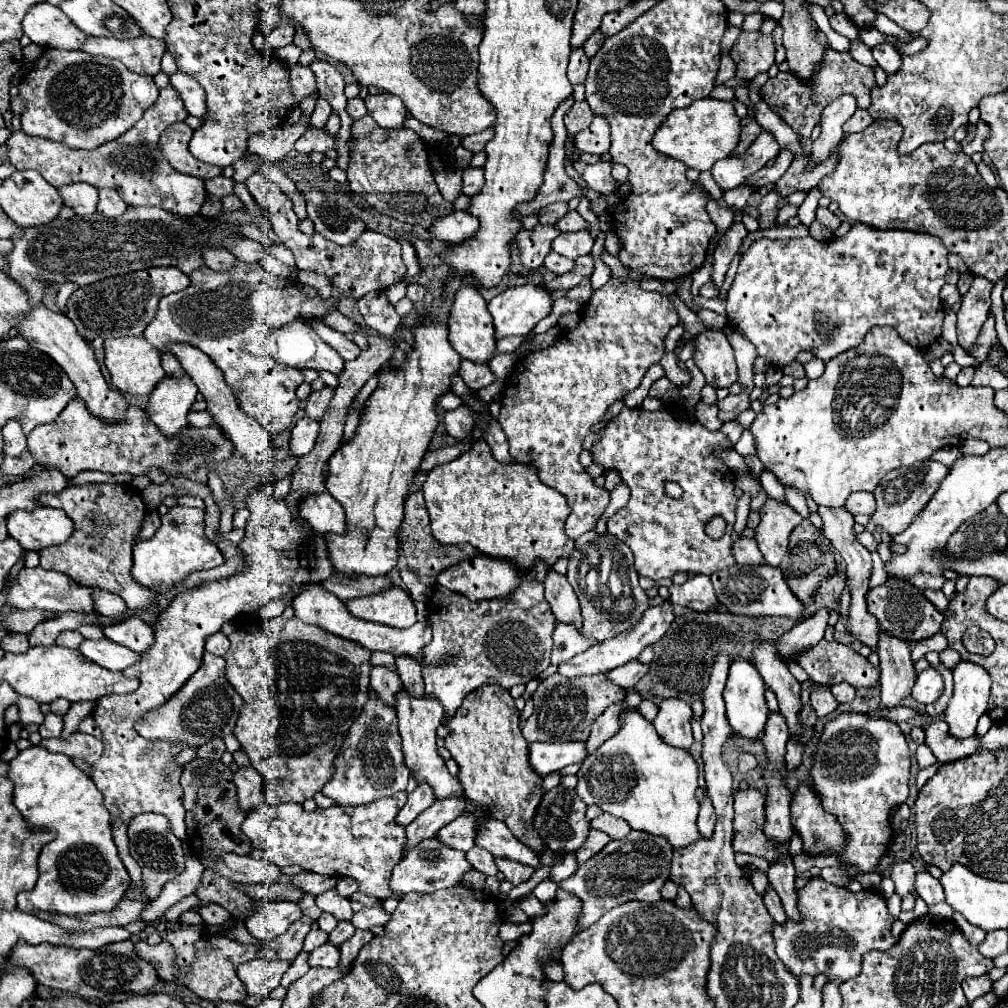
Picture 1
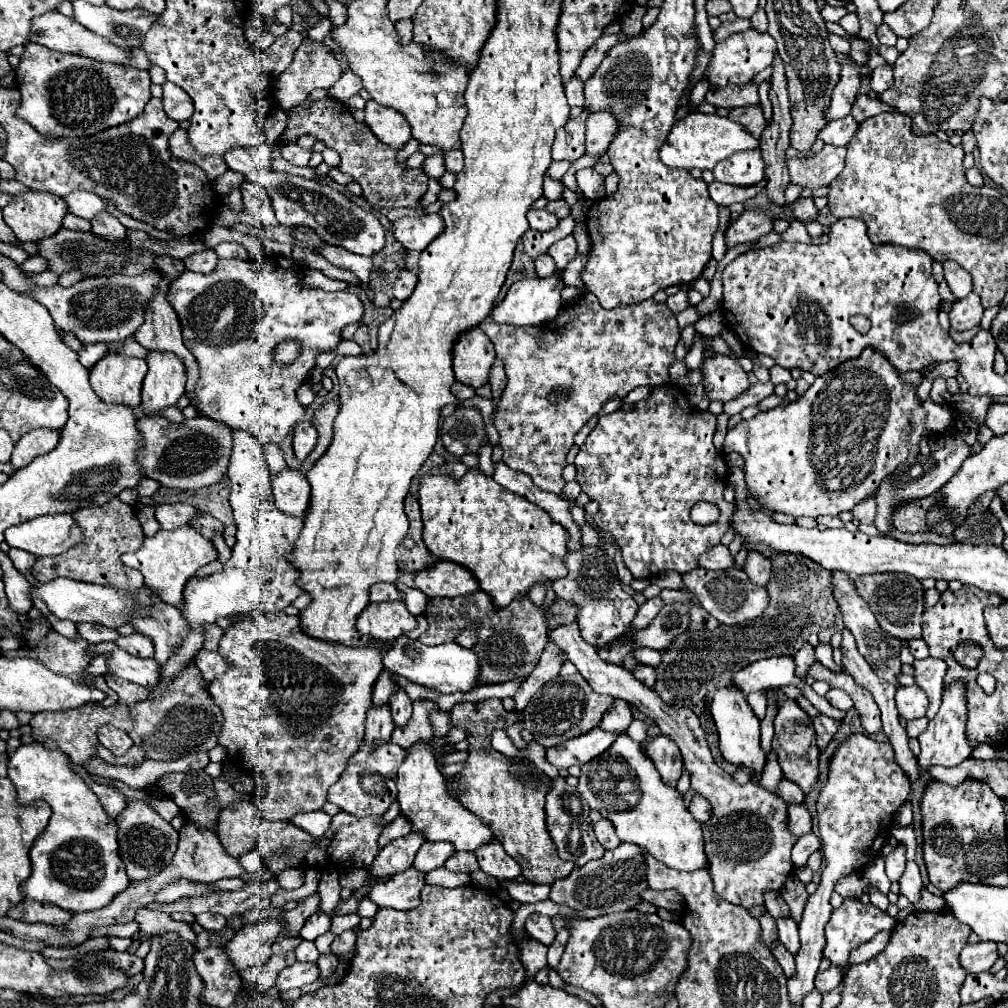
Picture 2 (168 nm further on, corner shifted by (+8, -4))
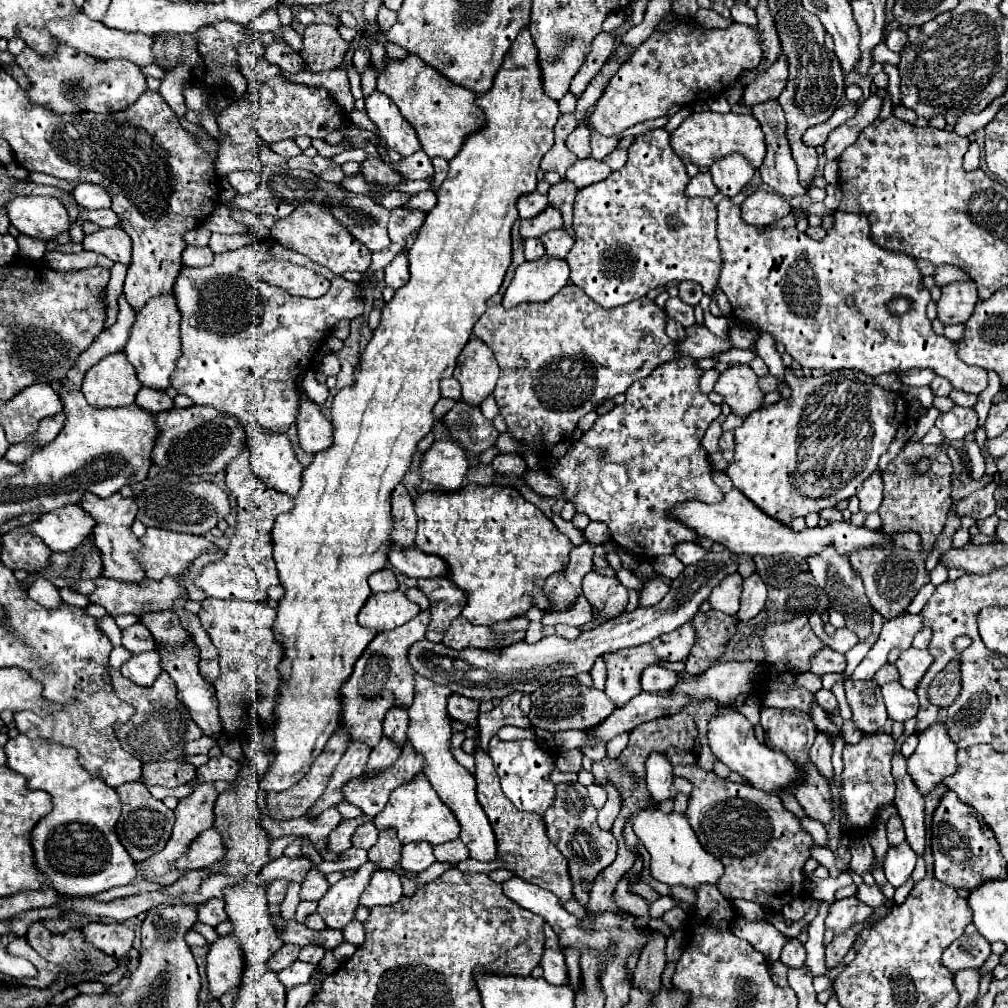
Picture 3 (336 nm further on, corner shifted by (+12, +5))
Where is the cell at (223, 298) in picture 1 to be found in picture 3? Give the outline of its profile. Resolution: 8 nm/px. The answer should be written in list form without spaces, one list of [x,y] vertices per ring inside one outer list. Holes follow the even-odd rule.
[[[258,240],[250,246],[240,250],[230,250],[214,256],[214,262],[206,268],[188,268],[182,266],[176,284],[174,284],[174,298],[178,302],[182,322],[182,358],[176,362],[176,372],[172,374],[172,386],[178,394],[184,394],[200,406],[212,406],[224,414],[236,416],[242,426],[250,422],[258,422],[266,430],[286,432],[290,424],[296,420],[300,410],[300,394],[296,380],[300,374],[308,372],[312,366],[312,358],[316,356],[318,348],[326,340],[328,332],[340,320],[354,320],[362,316],[364,302],[356,294],[358,284],[346,282],[342,276],[332,274],[328,268],[312,262],[308,256],[284,250],[276,242]],[[266,260],[290,260],[292,264],[310,268],[324,278],[330,280],[330,288],[320,298],[304,298],[304,296],[290,296],[284,288],[268,284],[264,280],[254,280],[254,270]]]

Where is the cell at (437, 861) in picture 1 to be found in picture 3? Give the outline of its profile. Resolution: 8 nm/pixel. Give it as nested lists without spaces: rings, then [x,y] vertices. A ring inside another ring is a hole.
[[[378,870],[366,892],[360,896],[360,904],[366,908],[372,906],[388,906],[388,904],[396,904],[402,898],[402,882],[400,876],[396,872],[388,872],[388,870]]]

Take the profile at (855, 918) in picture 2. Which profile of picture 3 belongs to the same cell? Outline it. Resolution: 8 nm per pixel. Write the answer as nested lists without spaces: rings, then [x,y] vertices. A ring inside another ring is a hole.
[[[842,898],[836,900],[826,916],[826,928],[830,928],[834,934],[842,934],[854,924],[860,924],[872,916],[872,908],[860,902],[858,898]]]

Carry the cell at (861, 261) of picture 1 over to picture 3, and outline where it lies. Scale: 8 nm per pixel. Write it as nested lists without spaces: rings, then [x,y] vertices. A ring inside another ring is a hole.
[[[724,198],[720,204],[718,204],[718,240],[720,240],[720,254],[722,254],[722,270],[720,270],[720,278],[718,278],[718,284],[722,288],[722,292],[728,296],[730,304],[732,304],[732,316],[738,324],[744,324],[744,326],[758,326],[762,332],[768,332],[770,336],[774,336],[776,342],[782,342],[786,346],[786,352],[804,368],[818,368],[818,370],[824,370],[824,372],[832,372],[832,370],[838,370],[838,368],[854,368],[854,370],[862,370],[862,372],[868,372],[870,376],[878,376],[878,374],[884,374],[884,372],[890,372],[890,370],[910,370],[910,368],[932,368],[938,376],[944,376],[952,382],[954,388],[958,390],[964,390],[964,392],[972,392],[972,394],[980,394],[986,390],[988,386],[988,374],[984,368],[974,368],[974,366],[968,366],[964,364],[956,350],[958,350],[958,342],[946,338],[946,336],[938,336],[934,330],[932,330],[932,322],[928,320],[926,316],[926,304],[930,302],[930,290],[924,288],[922,284],[922,274],[916,266],[916,258],[908,256],[908,254],[902,254],[902,252],[890,252],[886,248],[880,248],[876,242],[870,240],[870,224],[868,224],[868,218],[862,216],[862,214],[852,214],[852,212],[840,212],[836,210],[834,212],[834,224],[832,228],[828,228],[828,234],[824,240],[812,240],[810,236],[806,236],[804,232],[798,232],[796,228],[786,228],[784,232],[782,230],[766,230],[766,232],[760,232],[756,230],[754,226],[748,226],[746,222],[742,222],[740,218],[740,206],[734,206],[730,202],[730,198]],[[822,296],[836,296],[836,302],[794,302],[794,300],[822,300]],[[896,296],[906,296],[912,300],[912,310],[904,316],[892,316],[888,310],[886,310],[886,302],[896,298]],[[846,298],[852,298],[854,300],[854,308],[848,308],[846,306]]]

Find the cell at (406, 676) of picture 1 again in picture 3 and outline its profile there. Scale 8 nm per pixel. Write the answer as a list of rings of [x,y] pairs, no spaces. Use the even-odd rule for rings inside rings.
[[[402,706],[390,708],[384,718],[384,734],[396,742],[404,742],[408,732],[408,712]]]

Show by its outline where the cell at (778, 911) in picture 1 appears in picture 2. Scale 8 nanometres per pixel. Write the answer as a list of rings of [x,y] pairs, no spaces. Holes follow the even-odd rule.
[[[776,943],[774,947],[772,947],[772,955],[776,957],[776,961],[780,963],[780,967],[784,969],[784,975],[790,979],[792,977],[792,973],[796,973],[796,967],[794,967],[794,957],[784,949],[784,945],[780,945],[780,943]]]

